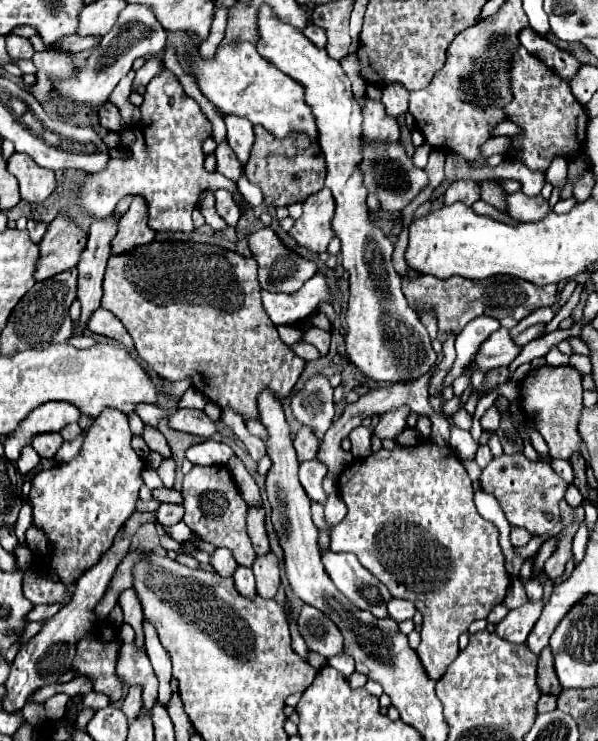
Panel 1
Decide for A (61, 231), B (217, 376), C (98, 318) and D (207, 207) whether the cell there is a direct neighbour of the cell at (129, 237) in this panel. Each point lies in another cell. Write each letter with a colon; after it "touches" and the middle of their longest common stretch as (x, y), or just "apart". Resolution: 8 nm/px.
A: apart
B: touches (132, 250)
C: apart
D: apart

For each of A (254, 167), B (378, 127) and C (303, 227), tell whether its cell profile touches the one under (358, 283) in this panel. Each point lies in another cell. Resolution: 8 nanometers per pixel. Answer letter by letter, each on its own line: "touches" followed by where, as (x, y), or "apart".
A: touches (324, 161)
B: touches (361, 123)
C: touches (334, 208)

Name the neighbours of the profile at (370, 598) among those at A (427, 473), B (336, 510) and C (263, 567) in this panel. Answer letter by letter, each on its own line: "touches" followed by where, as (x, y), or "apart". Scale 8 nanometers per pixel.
A: touches (364, 567)
B: apart
C: apart

